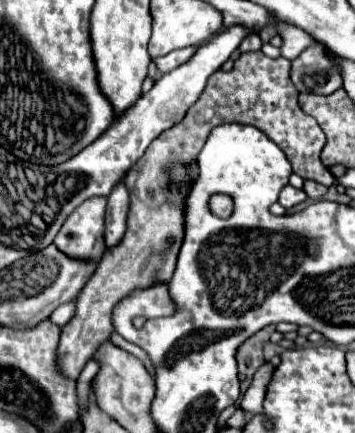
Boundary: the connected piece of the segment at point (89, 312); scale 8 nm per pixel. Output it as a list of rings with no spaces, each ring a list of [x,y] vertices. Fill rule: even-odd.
[[[262,51],[242,53],[234,61],[232,71],[228,71],[228,73],[216,71],[208,79],[206,89],[202,91],[198,101],[188,109],[186,117],[180,123],[176,123],[174,127],[166,129],[162,135],[158,135],[150,143],[150,147],[146,149],[142,159],[138,159],[138,163],[128,171],[128,175],[126,175],[126,185],[130,189],[128,229],[126,229],[122,241],[118,243],[118,247],[114,245],[102,255],[102,259],[98,263],[98,269],[94,271],[94,275],[90,277],[90,281],[86,283],[86,287],[80,291],[80,295],[76,299],[74,317],[70,319],[70,323],[66,327],[62,327],[60,343],[58,343],[58,349],[56,349],[56,361],[58,361],[58,367],[60,367],[60,371],[66,379],[78,379],[80,371],[92,359],[92,355],[100,347],[100,343],[110,339],[110,333],[114,331],[110,313],[112,313],[112,307],[122,297],[126,297],[132,289],[148,287],[150,283],[156,283],[156,281],[170,281],[170,277],[174,273],[174,267],[176,267],[178,249],[182,245],[182,205],[186,205],[186,195],[188,195],[188,189],[186,187],[180,189],[180,183],[186,179],[186,167],[188,167],[188,163],[192,163],[198,157],[198,151],[202,149],[202,143],[206,141],[212,127],[222,125],[222,123],[254,125],[262,133],[266,133],[274,143],[278,143],[282,147],[282,151],[286,153],[286,157],[292,163],[294,173],[298,173],[302,179],[312,179],[312,181],[318,181],[318,183],[328,185],[328,187],[332,185],[334,177],[320,161],[320,151],[326,143],[324,133],[318,127],[316,119],[312,119],[310,115],[306,117],[306,113],[298,107],[298,91],[292,85],[288,73],[290,73],[290,61],[284,59],[284,57],[270,59]]]

